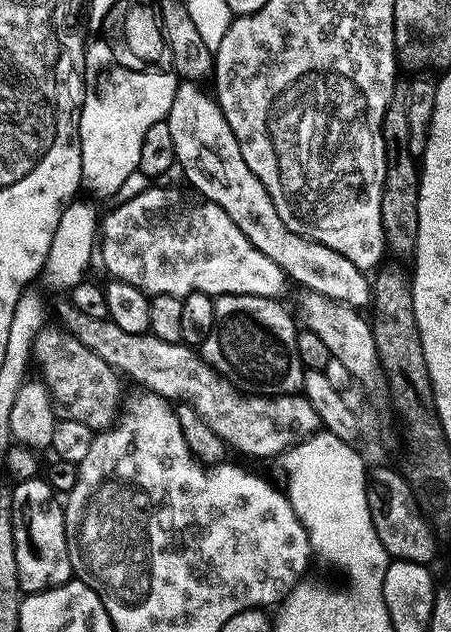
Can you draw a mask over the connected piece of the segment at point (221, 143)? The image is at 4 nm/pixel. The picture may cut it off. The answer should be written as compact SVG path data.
M180 80L165 120L169 125L169 133L172 134L176 164L179 169L182 169L186 179L194 186L192 188L202 198L221 206L221 209L228 213L229 219L241 229L241 233L244 233L245 237L252 241L254 247L286 272L294 284L295 282L300 283L301 286L307 287L303 289L308 292L324 295L337 303L343 303L346 307L363 309L366 303L368 306L373 299L372 280L360 267L353 265L353 261L349 261L349 257L345 257L325 245L315 243L311 239L306 239L304 235L295 234L284 225L281 217L277 217L276 206L273 205L268 191L261 181L258 181L256 174L249 169L249 165L245 164L240 143L237 141L233 129L229 127L218 100L202 87L203 85L196 80Z

